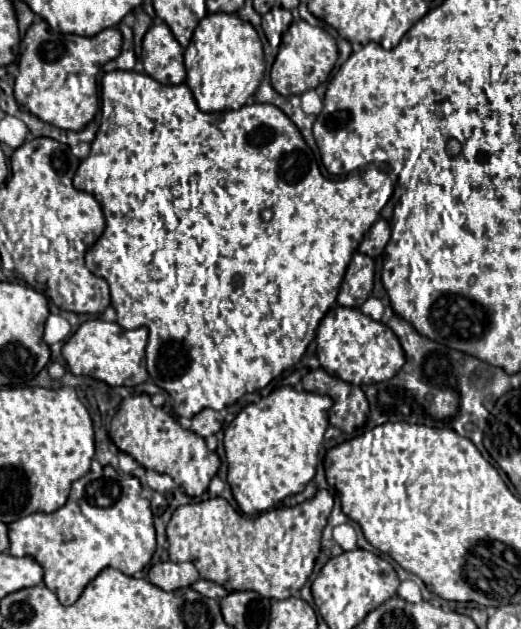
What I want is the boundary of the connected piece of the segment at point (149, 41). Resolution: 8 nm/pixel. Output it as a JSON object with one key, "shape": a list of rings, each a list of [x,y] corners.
{"shape":[[[166,23],[152,25],[144,35],[142,63],[144,71],[164,85],[180,85],[186,81],[184,49]]]}

